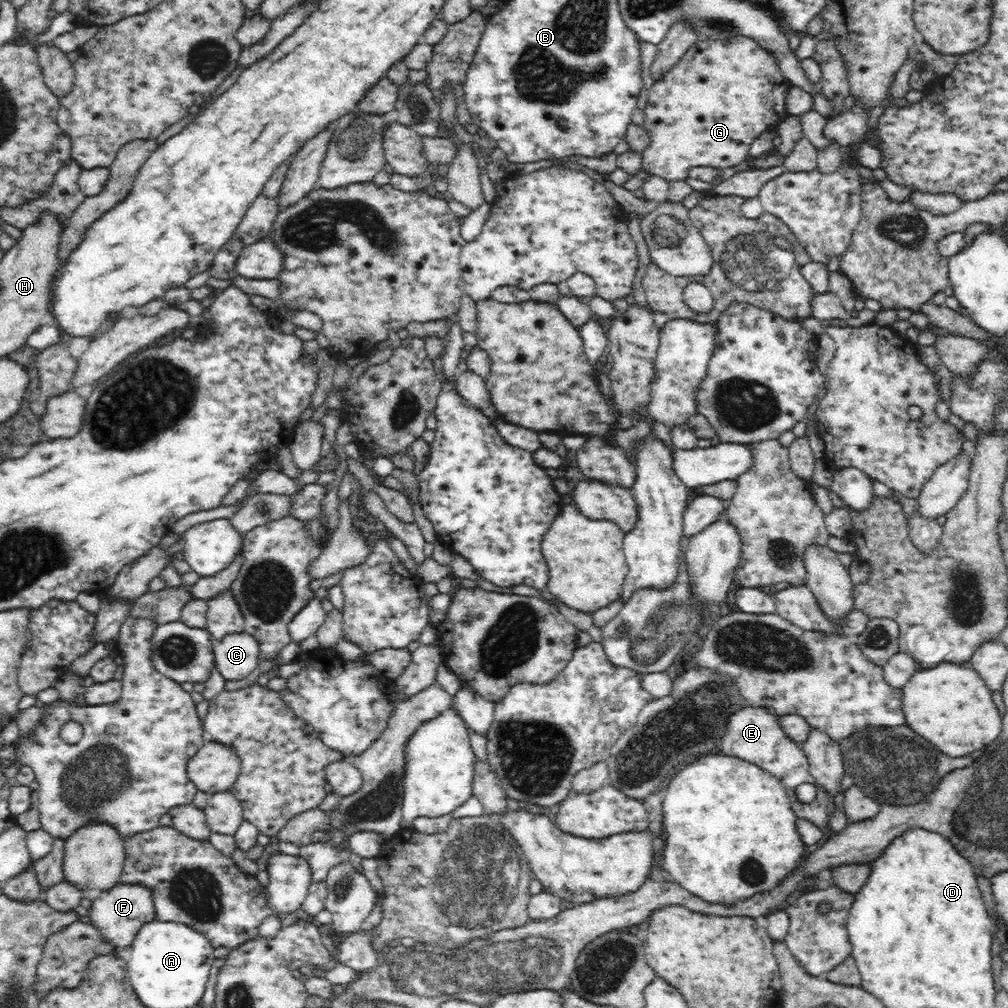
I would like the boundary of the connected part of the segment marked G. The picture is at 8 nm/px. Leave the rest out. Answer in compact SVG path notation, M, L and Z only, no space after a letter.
M735 37L728 38L727 40L724 40L724 38L700 38L686 50L684 57L675 64L672 70L668 74L663 75L663 80L664 82L657 82L656 85L649 87L649 90L646 91L646 100L642 104L644 123L641 127L648 133L650 144L648 144L648 147L640 155L642 155L642 170L668 182L685 181L689 178L688 171L697 166L724 169L742 164L742 162L750 157L748 151L755 139L759 138L764 132L772 128L774 129L788 115L786 100L788 100L788 94L792 90L792 85L786 80L784 74L782 74L773 53L760 46L759 42L753 40L753 38Z

